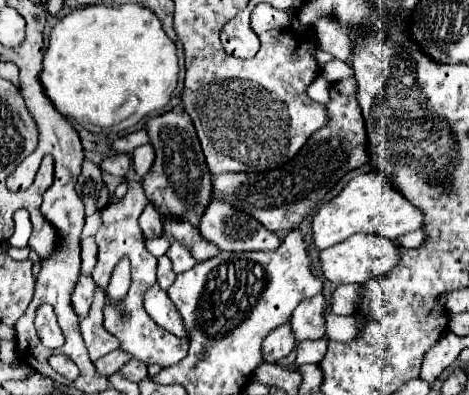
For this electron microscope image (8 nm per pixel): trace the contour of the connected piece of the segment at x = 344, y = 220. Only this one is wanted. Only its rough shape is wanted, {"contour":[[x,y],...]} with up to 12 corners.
{"contour":[[377,170],[355,176],[315,214],[325,250],[353,234],[395,240],[423,226]]}

